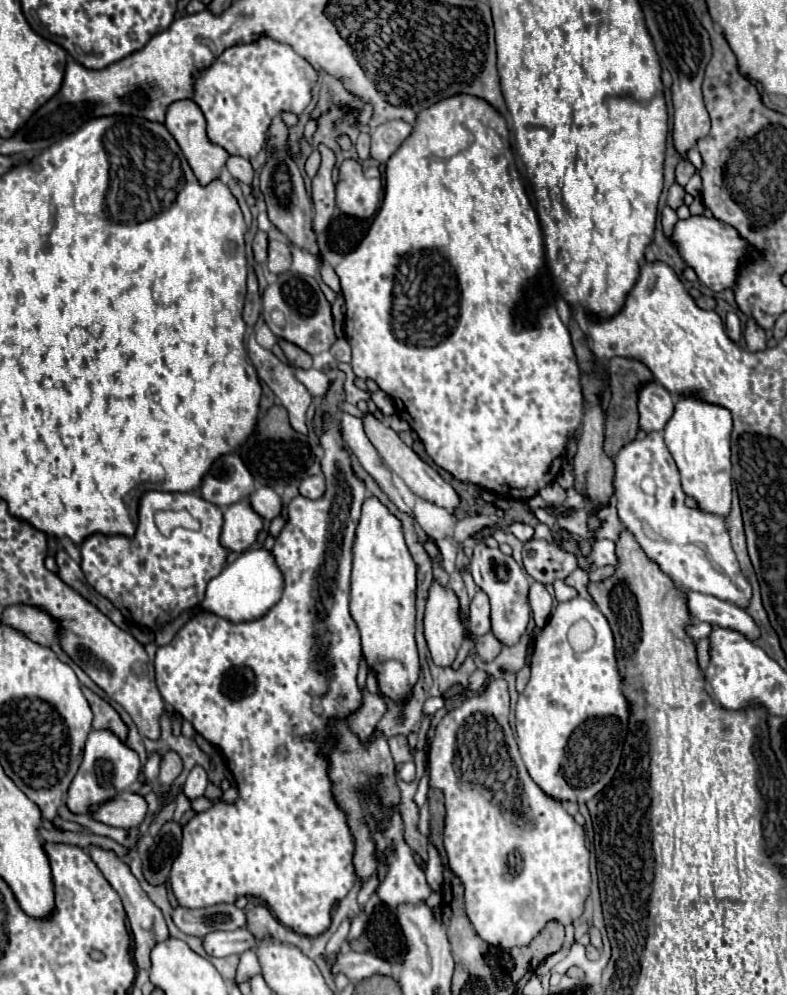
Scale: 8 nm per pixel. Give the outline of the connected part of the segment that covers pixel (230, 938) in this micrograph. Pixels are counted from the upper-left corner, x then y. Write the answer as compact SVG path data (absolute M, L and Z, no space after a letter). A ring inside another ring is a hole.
M245 929L235 931L213 931L203 937L203 949L209 957L229 957L233 953L241 955L247 949L253 949L257 941Z

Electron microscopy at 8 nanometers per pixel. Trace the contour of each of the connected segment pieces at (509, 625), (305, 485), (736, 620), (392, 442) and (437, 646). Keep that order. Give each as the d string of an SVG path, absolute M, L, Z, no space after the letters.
M479 541L473 547L471 575L491 601L491 633L507 647L519 643L531 619L531 609L527 601L527 589L529 589L527 573L517 565L517 561L511 555L503 555L501 549L491 549L483 541Z
M315 475L315 477L307 477L301 481L299 493L307 499L321 499L325 493L325 477L323 475Z
M685 591L685 595L687 595L687 611L693 619L725 625L745 633L747 637L753 637L753 641L757 639L759 629L755 627L753 619L737 605L697 591Z
M359 401L357 407L365 413L365 417L363 417L365 433L367 433L369 441L373 443L373 447L377 449L379 457L383 459L383 463L385 463L395 475L399 475L399 477L405 481L405 485L407 485L415 495L419 495L419 497L423 497L423 499L427 499L427 501L433 501L433 503L437 503L439 507L455 509L455 507L459 505L459 497L457 497L457 493L453 491L453 487L451 487L449 483L445 483L443 477L441 477L433 467L429 467L425 461L421 461L419 455L417 455L411 447L407 447L391 427L383 425L373 413L369 413L366 401Z
M433 583L425 607L425 639L433 663L439 667L451 667L463 643L463 625L457 611L457 595Z

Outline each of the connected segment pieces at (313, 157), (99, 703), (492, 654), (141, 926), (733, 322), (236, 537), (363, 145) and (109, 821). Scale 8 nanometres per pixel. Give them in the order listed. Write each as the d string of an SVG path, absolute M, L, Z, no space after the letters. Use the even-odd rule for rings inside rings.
M314 149L305 162L305 171L309 177L315 177L319 169L321 157L318 149Z
M83 687L83 695L91 705L93 711L93 729L107 729L111 733L115 733L123 743L127 743L127 735L129 735L129 727L121 721L119 713L99 695L95 695L91 689Z
M467 633L467 637L473 639L473 649L475 649L475 655L485 661L485 663L491 663L503 649L503 645L489 633L489 635L483 635L483 637L477 637L477 635L471 635Z
M91 847L89 855L95 861L95 865L101 869L101 873L105 875L105 879L111 883L111 887L117 891L117 895L121 897L121 903L125 907L125 913L127 913L127 919L129 919L129 925L131 925L135 965L139 969L149 969L149 951L153 949L155 943L165 941L165 937L169 937L169 931L167 931L167 925L165 925L161 909L147 897L147 893L141 889L141 885L137 883L137 879L131 875L129 867L123 861L119 861L119 857L115 853Z
M727 313L725 327L727 327L727 337L737 343L741 339L741 325L739 325L739 317L735 313Z
M247 499L237 501L225 511L221 543L229 551L243 553L257 541L257 535L261 529L263 529L263 519L249 505L249 501Z
M361 131L361 135L359 135L355 147L357 147L359 161L367 161L367 159L371 159L371 155L369 155L369 133L367 133L367 131Z
M125 791L117 795L117 801L109 801L109 805L101 805L97 813L89 813L89 815L105 825L131 829L143 823L147 815L147 801L139 793Z

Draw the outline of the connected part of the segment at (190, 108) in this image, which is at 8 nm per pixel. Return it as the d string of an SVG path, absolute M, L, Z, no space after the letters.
M185 99L185 101L173 103L169 107L169 113L167 113L167 119L165 119L165 127L169 129L173 139L179 143L181 151L185 153L185 157L187 157L187 161L189 161L195 177L197 177L197 181L203 187L221 177L221 171L223 171L223 167L225 167L225 163L229 159L229 153L225 149L221 149L219 145L213 145L207 139L207 135L205 135L205 117L203 117L201 109L193 101Z

